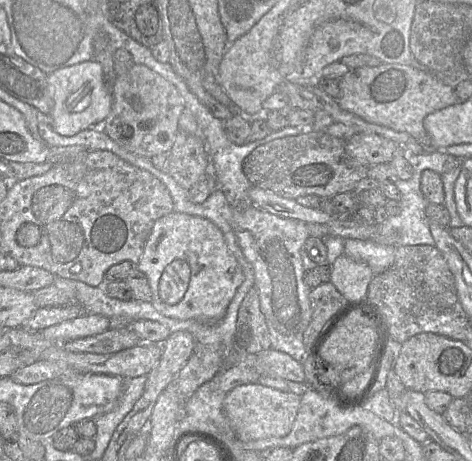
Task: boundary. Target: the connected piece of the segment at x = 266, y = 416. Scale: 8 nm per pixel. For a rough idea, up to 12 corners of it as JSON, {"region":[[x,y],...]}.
{"region":[[235,387],[223,410],[243,442],[288,435],[301,396]]}

